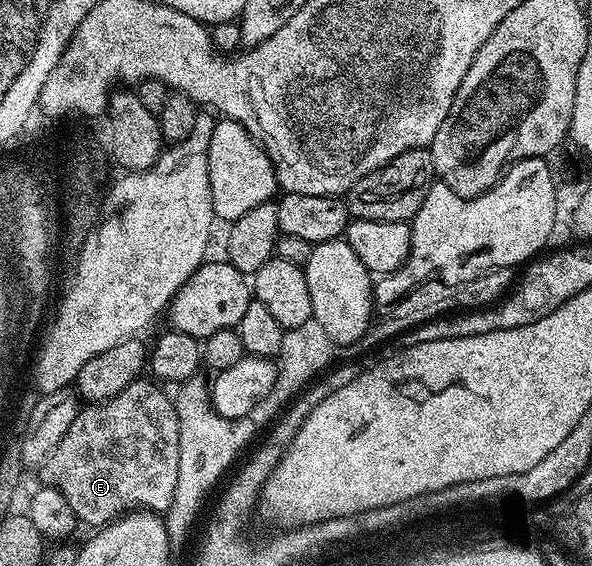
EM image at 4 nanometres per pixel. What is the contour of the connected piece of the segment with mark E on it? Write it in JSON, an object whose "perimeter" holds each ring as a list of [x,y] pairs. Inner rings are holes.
{"perimeter":[[[141,376],[122,388],[118,396],[85,405],[74,416],[74,424],[66,428],[58,448],[39,467],[43,485],[58,488],[83,525],[85,522],[91,528],[99,528],[129,512],[167,512],[170,508],[178,484],[178,416],[175,401],[169,395],[167,398],[163,389],[163,385]]]}

